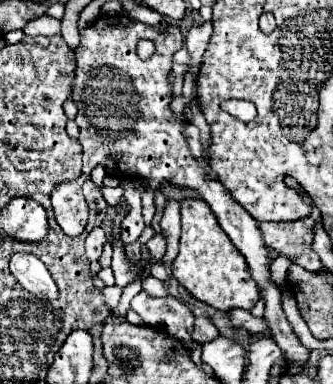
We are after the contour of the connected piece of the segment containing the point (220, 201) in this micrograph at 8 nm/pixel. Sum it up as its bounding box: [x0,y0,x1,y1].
[73,17,309,365]

